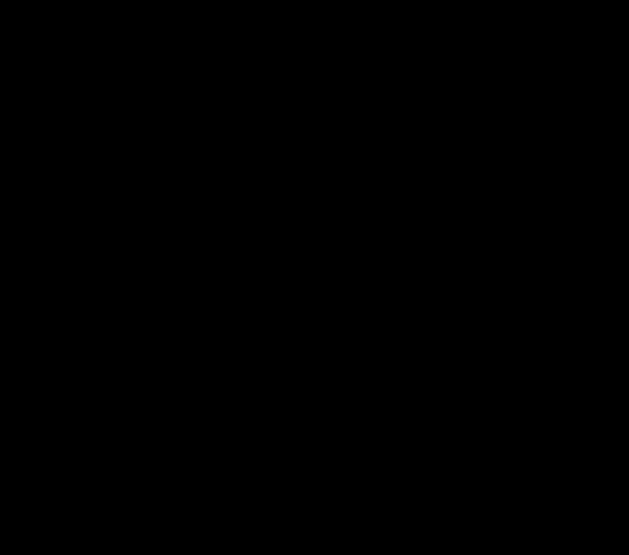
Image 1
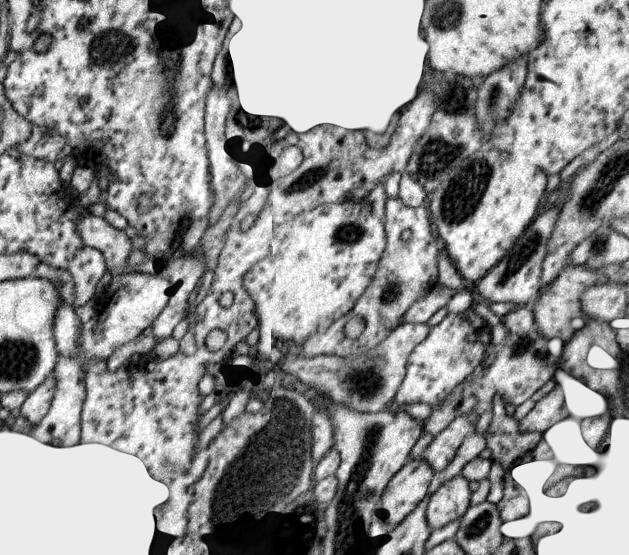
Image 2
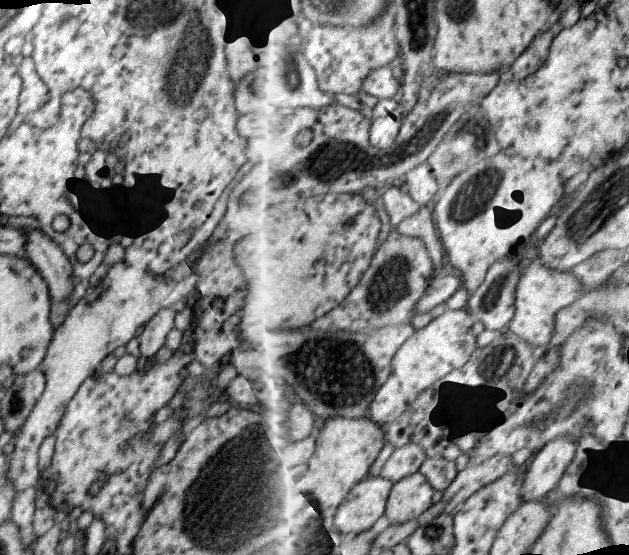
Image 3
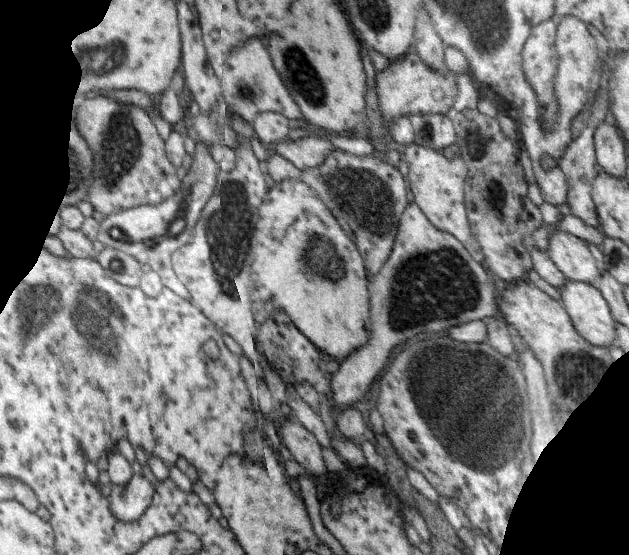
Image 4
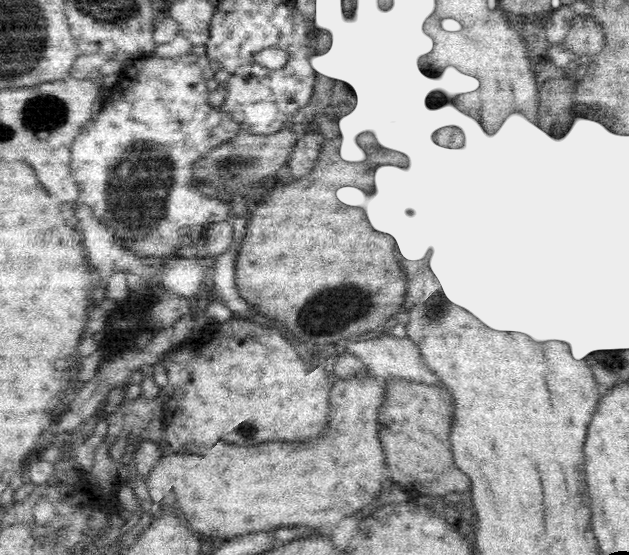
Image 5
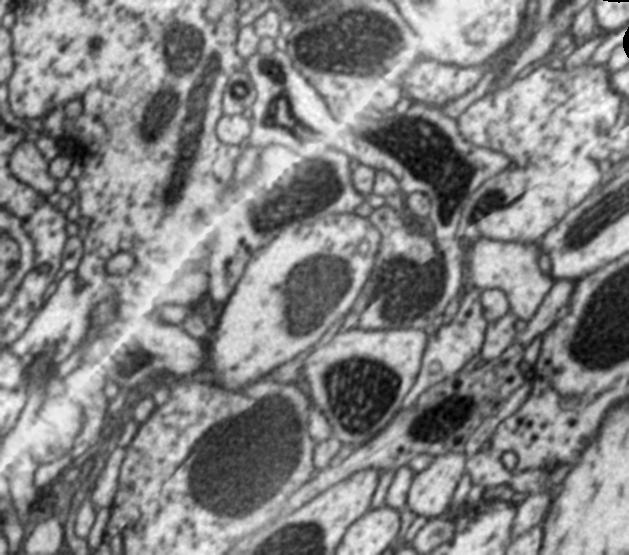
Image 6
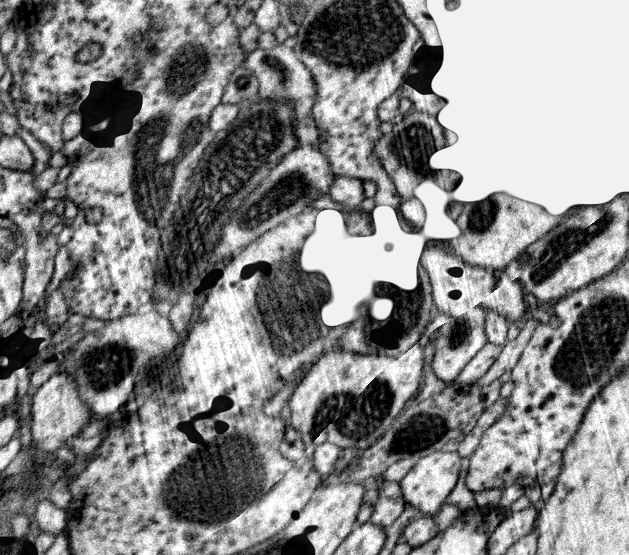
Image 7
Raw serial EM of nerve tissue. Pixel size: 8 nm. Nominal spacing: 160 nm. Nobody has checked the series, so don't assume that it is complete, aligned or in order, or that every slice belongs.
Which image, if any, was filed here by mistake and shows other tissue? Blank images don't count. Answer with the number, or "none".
5

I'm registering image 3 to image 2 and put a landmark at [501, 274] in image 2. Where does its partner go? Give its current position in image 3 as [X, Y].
[493, 287]

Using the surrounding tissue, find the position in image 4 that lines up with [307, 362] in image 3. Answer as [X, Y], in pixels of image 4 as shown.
[408, 308]

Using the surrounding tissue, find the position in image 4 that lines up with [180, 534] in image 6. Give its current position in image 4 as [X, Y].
[508, 499]

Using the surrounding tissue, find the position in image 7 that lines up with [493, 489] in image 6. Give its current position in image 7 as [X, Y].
[490, 493]

